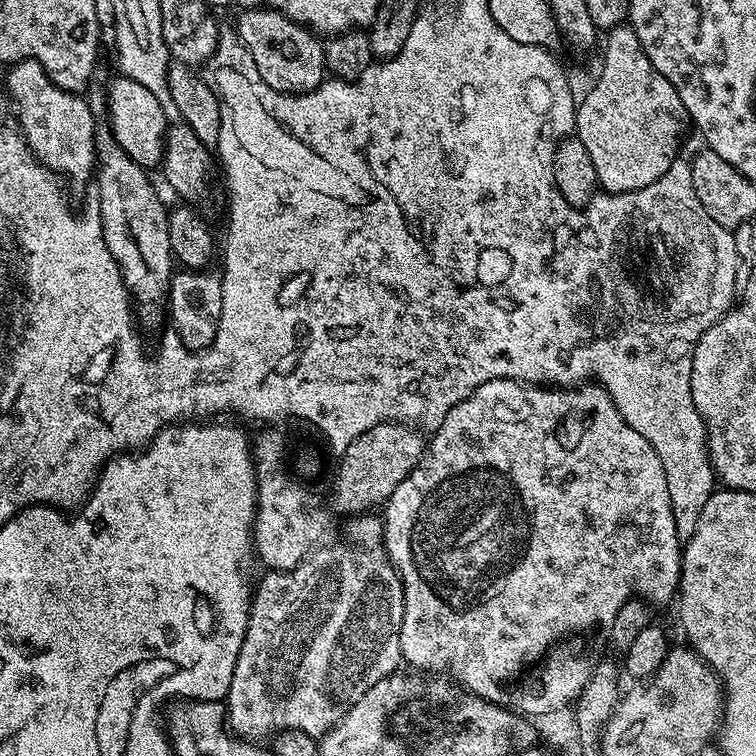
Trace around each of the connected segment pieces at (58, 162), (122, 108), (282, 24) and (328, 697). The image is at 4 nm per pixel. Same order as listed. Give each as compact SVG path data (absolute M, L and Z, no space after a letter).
M17 60L7 72L8 92L20 111L18 128L28 143L29 153L54 174L69 176L72 180L84 180L87 176L89 179L96 162L97 123L87 99L62 90L44 73L44 67L37 60Z
M119 74L113 76L106 87L106 116L114 138L118 146L122 146L122 150L126 150L126 154L138 162L138 166L152 170L155 164L157 167L164 159L164 137L170 127L170 117L162 110L158 98L146 90L146 86L134 82L134 78Z
M244 8L241 13L234 31L250 50L250 58L254 58L254 66L258 66L258 74L269 90L301 96L324 83L324 46L317 33L273 8Z
M356 514L344 528L344 549L339 552L336 548L320 546L308 555L308 563L297 571L295 568L288 572L265 571L260 585L255 585L254 595L248 613L248 629L242 642L242 650L238 650L238 662L234 666L234 674L228 677L228 690L226 693L226 720L229 725L243 739L253 742L263 741L263 736L275 737L277 734L304 731L313 738L319 738L331 730L348 711L359 702L363 696L378 682L382 682L388 676L401 667L400 655L400 631L402 630L402 618L404 617L404 587L400 581L400 575L396 567L384 551L384 525L379 515Z

